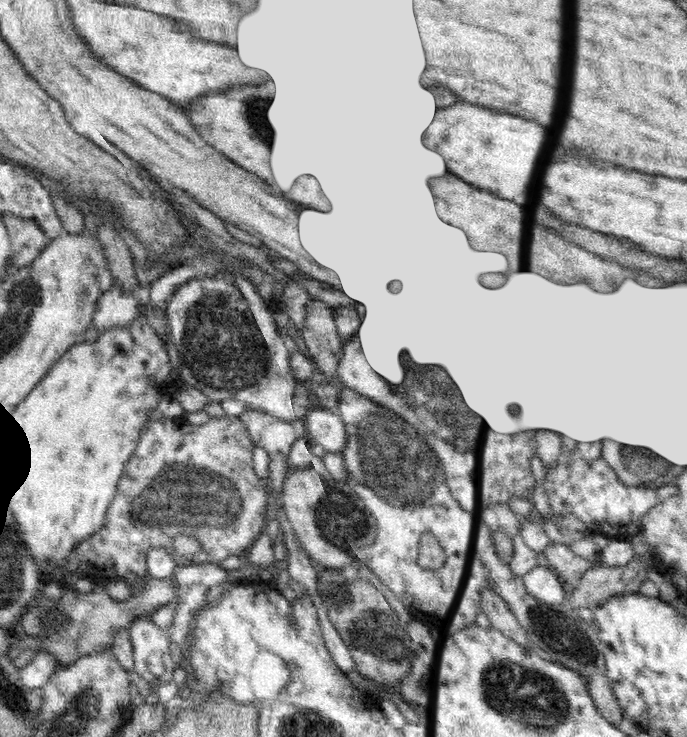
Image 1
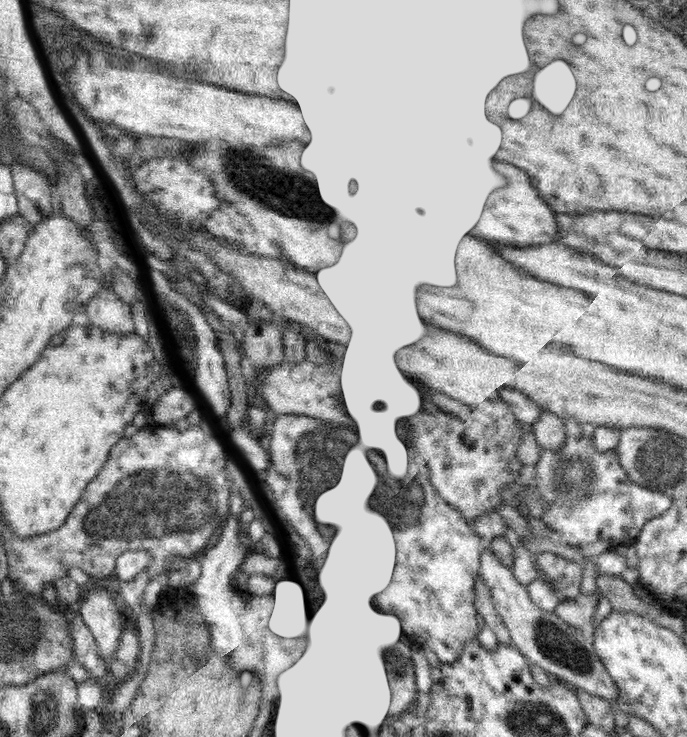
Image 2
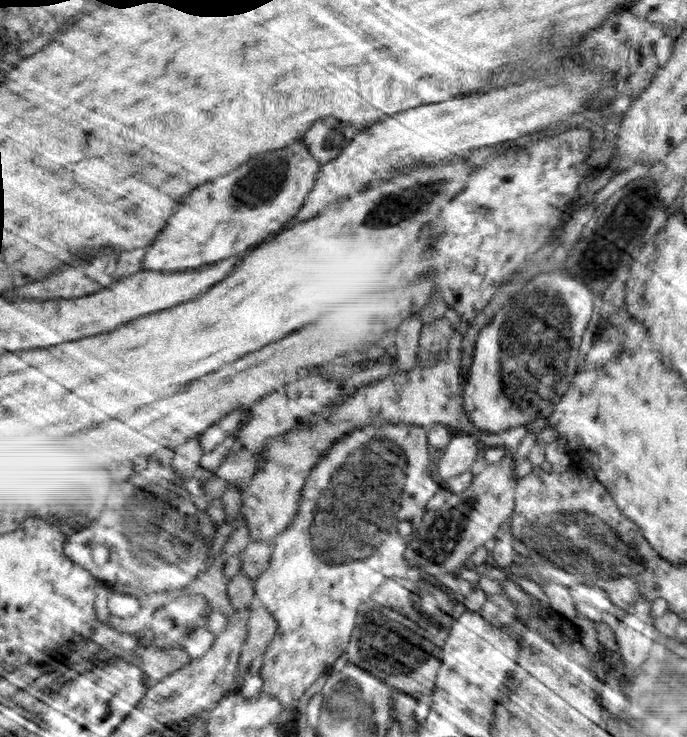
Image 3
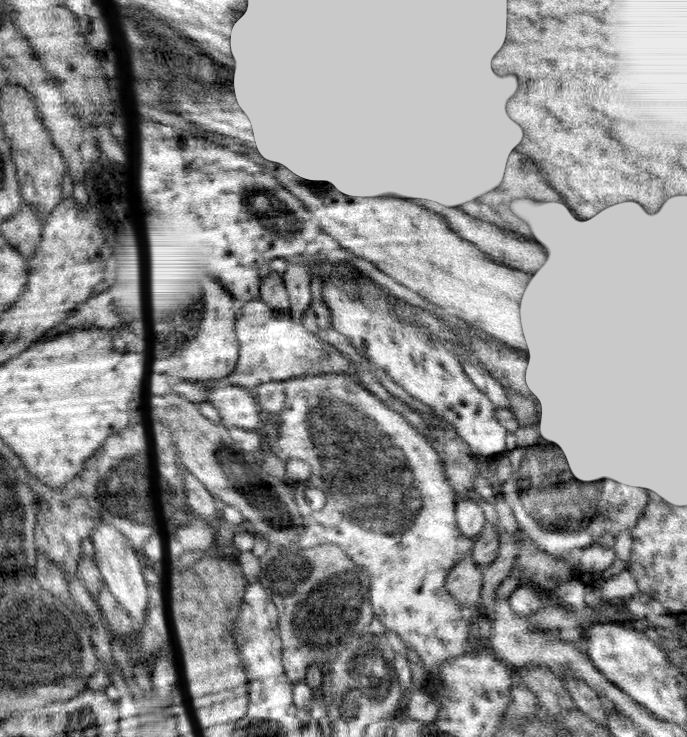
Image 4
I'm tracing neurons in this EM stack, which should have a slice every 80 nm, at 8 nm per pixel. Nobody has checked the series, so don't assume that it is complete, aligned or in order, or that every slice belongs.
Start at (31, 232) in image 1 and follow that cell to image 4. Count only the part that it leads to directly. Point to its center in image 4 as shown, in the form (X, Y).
(25, 231)

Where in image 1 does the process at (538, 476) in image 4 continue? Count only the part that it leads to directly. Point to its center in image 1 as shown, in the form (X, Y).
(592, 491)

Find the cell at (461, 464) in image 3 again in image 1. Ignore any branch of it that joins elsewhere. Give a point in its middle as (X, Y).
(327, 428)

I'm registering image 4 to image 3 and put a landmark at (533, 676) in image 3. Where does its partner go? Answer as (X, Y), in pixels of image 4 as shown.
(204, 652)

